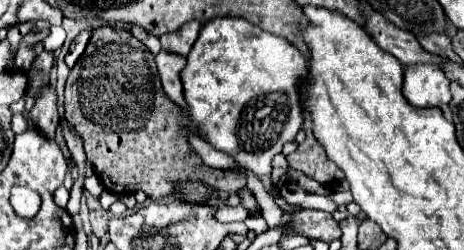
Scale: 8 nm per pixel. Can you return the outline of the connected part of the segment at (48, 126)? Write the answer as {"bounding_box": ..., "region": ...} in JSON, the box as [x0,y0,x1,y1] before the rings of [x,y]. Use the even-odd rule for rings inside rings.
{"bounding_box":[29,85,59,137],"region":[[[43,85],[39,89],[39,95],[35,99],[33,109],[29,111],[29,117],[33,117],[33,123],[37,123],[37,129],[41,129],[45,135],[53,137],[55,129],[59,125],[59,111],[57,111],[57,93],[51,85]]]}

